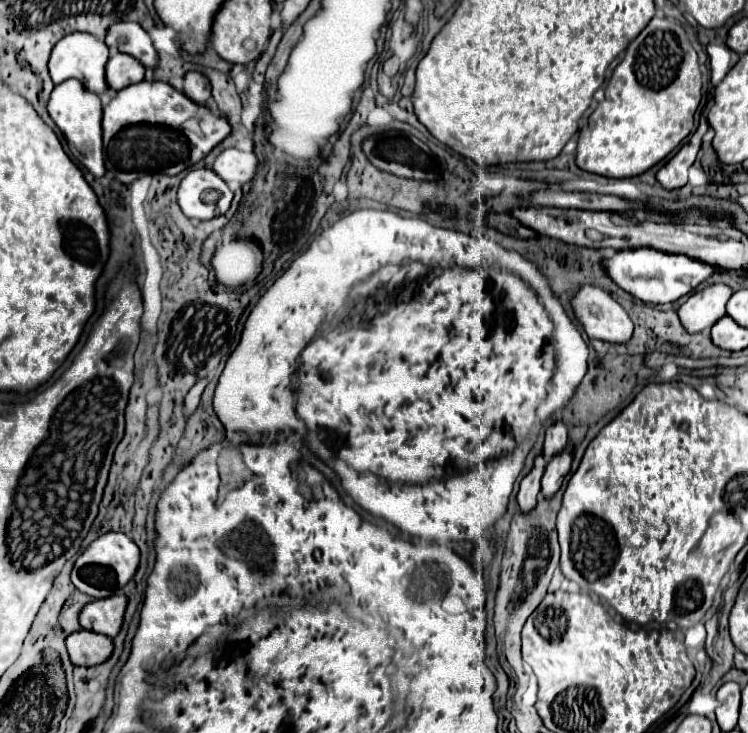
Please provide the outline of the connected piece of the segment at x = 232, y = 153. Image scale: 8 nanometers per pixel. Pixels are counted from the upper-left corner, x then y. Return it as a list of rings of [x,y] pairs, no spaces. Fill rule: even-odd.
[[[236,148],[224,150],[214,162],[214,172],[224,182],[246,184],[256,176],[256,168],[258,168],[256,154],[254,152],[240,152]]]

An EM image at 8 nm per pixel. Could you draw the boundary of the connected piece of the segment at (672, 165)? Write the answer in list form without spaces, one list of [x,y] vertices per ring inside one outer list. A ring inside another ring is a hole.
[[[704,126],[700,130],[696,130],[692,136],[690,136],[690,142],[684,144],[656,174],[658,182],[672,190],[672,188],[680,188],[688,182],[688,168],[694,164],[696,160],[696,154],[700,150],[700,140],[702,140],[702,134],[704,134]]]

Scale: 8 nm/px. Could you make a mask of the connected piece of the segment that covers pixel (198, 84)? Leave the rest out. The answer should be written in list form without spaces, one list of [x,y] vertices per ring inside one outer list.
[[[190,70],[184,74],[184,92],[194,100],[194,102],[200,102],[200,104],[208,104],[210,102],[210,82],[208,78],[202,74],[202,72],[196,72],[196,70]]]

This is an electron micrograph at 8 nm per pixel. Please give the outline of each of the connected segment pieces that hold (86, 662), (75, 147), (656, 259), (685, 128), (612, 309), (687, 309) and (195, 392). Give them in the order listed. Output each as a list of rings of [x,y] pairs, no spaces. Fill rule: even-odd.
[[[88,630],[70,634],[66,646],[74,666],[98,666],[106,662],[114,652],[114,644],[110,638]]]
[[[66,80],[58,86],[54,86],[54,92],[48,102],[48,112],[50,112],[50,118],[54,120],[54,124],[60,128],[60,132],[66,136],[72,156],[84,168],[88,168],[94,176],[98,176],[98,178],[104,176],[106,168],[104,168],[104,148],[102,148],[102,104],[100,104],[100,98],[96,94],[84,90],[84,86],[80,86],[80,82]]]
[[[632,248],[620,250],[612,258],[602,260],[606,274],[628,294],[646,304],[670,304],[678,298],[690,294],[698,284],[706,282],[710,276],[720,274],[720,266],[712,266],[698,258],[688,258],[684,254],[668,254],[654,248]]]
[[[654,16],[650,24],[630,42],[624,60],[614,68],[604,92],[604,100],[596,106],[588,124],[580,130],[576,166],[606,178],[638,176],[666,158],[694,128],[694,112],[702,96],[702,76],[696,50],[690,46],[684,28],[664,16]]]
[[[582,286],[574,300],[576,320],[584,326],[592,340],[606,340],[610,344],[628,342],[634,334],[634,322],[628,312],[602,288]]]
[[[712,284],[688,296],[688,300],[678,308],[678,318],[688,334],[712,328],[716,320],[726,316],[726,302],[732,296],[732,288],[724,284]]]
[[[208,378],[198,380],[198,382],[190,388],[190,392],[188,392],[188,396],[186,396],[186,416],[190,416],[190,414],[196,410],[198,402],[200,402],[200,394],[202,394],[202,390],[206,388],[206,384],[208,384]]]

